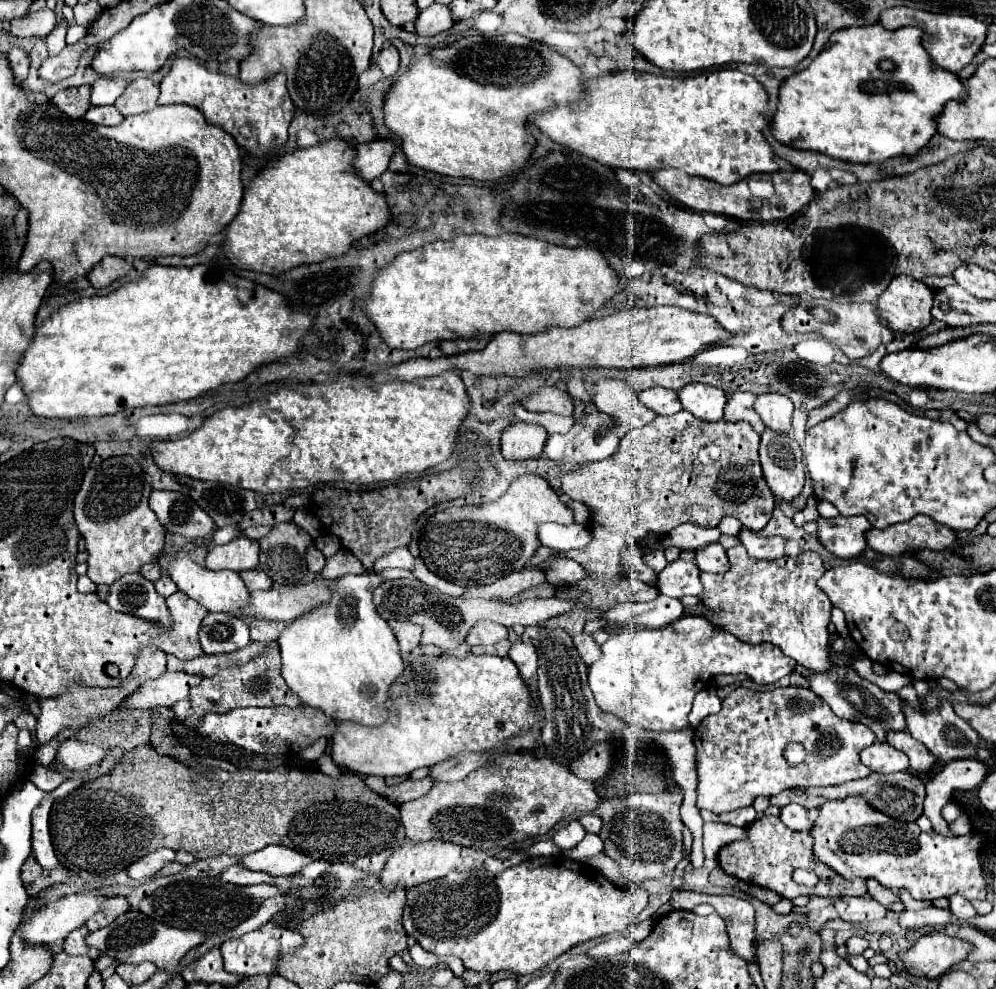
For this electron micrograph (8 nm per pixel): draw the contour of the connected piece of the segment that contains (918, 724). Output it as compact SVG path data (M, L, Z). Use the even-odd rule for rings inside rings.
M942 703L942 707L938 711L916 711L912 707L904 707L904 715L906 715L906 723L908 723L908 731L914 739L918 739L920 743L924 743L928 747L928 751L942 759L942 761L954 761L954 759L976 759L976 749L980 747L980 735L964 721L960 719L952 705Z

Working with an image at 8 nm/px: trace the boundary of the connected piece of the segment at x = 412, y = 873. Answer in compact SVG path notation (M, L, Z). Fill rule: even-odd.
M408 841L404 847L394 851L394 855L386 861L386 865L382 869L382 875L380 875L380 883L388 891L392 891L396 887L410 889L410 887L422 885L426 881L446 877L450 871L486 869L486 871L498 873L498 871L504 871L506 867L510 867L508 859L500 861L496 857L490 857L486 853L480 853L480 851L474 851L474 849L468 849L468 847L460 847L460 845L452 845L452 843L444 843L444 841L424 841L424 843Z

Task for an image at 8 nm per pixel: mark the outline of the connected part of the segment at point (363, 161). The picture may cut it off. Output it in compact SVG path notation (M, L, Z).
M374 139L356 147L358 157L354 161L354 167L364 177L364 181L372 181L388 169L394 147L396 143L392 139Z

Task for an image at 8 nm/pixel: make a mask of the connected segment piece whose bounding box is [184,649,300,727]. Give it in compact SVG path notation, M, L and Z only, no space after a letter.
M266 649L260 657L254 657L242 667L232 667L232 669L222 669L214 677L204 677L196 689L192 689L190 699L192 699L192 709L186 717L184 723L190 727L198 727L202 721L202 715L206 711L216 711L216 713L226 713L238 707L272 707L272 705L286 705L286 707L298 707L300 701L298 697L288 689L282 673L280 673L280 651L278 649Z

